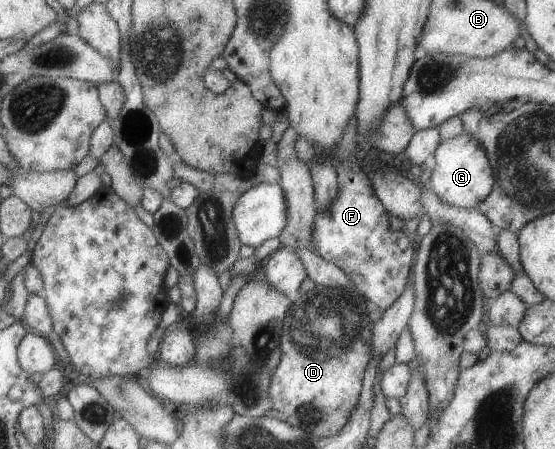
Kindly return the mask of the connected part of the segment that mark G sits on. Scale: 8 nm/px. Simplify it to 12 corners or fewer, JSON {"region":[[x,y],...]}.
{"region":[[462,132],[433,153],[427,186],[475,209],[493,188],[481,143]]}

